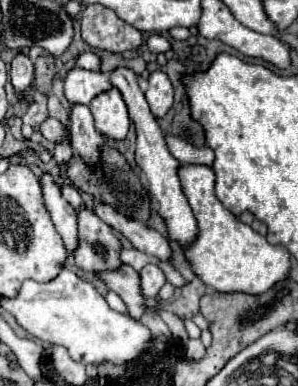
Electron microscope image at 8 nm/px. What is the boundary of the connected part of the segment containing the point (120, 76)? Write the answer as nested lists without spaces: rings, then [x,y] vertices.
[[[115,69],[111,73],[111,83],[121,91],[127,107],[129,107],[129,117],[135,123],[137,129],[137,149],[135,149],[135,163],[139,165],[139,169],[143,171],[147,183],[149,183],[149,195],[155,197],[159,201],[159,215],[165,221],[167,227],[167,237],[171,241],[175,241],[181,249],[187,249],[199,235],[199,227],[197,227],[197,219],[189,207],[187,197],[183,195],[181,183],[179,183],[179,167],[181,163],[169,153],[167,145],[165,145],[165,137],[159,129],[157,119],[153,117],[153,113],[149,111],[147,99],[143,95],[143,91],[137,85],[137,75],[131,69]]]

